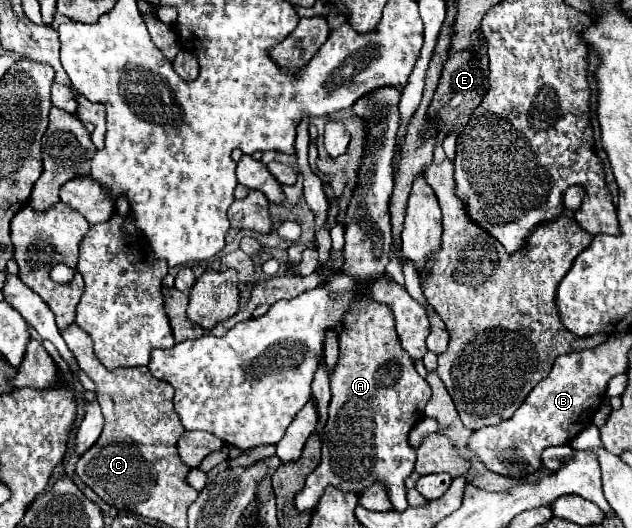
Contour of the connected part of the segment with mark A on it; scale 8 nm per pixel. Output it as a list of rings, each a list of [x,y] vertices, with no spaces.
[[[364,296],[352,302],[352,312],[344,318],[344,330],[340,334],[340,360],[330,376],[330,388],[332,400],[328,422],[322,434],[322,460],[306,478],[304,490],[296,496],[296,508],[300,512],[314,510],[326,486],[362,492],[370,484],[382,482],[388,488],[394,510],[402,512],[408,506],[404,480],[410,476],[416,462],[416,452],[408,446],[408,432],[414,428],[414,424],[418,424],[418,420],[424,418],[424,408],[430,400],[430,386],[424,378],[420,378],[410,356],[402,350],[394,330],[394,316],[386,304],[370,302]]]

